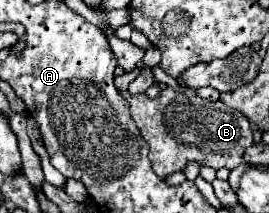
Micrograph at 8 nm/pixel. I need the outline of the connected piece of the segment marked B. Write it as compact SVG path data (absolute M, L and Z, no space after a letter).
M165 88L163 96L149 98L147 94L123 94L131 106L131 116L137 122L143 138L149 142L149 160L153 162L155 174L165 180L173 172L183 170L191 160L211 166L215 170L233 170L243 162L243 152L253 144L253 130L249 120L223 104L221 100L209 102L199 96L187 96L173 88Z

